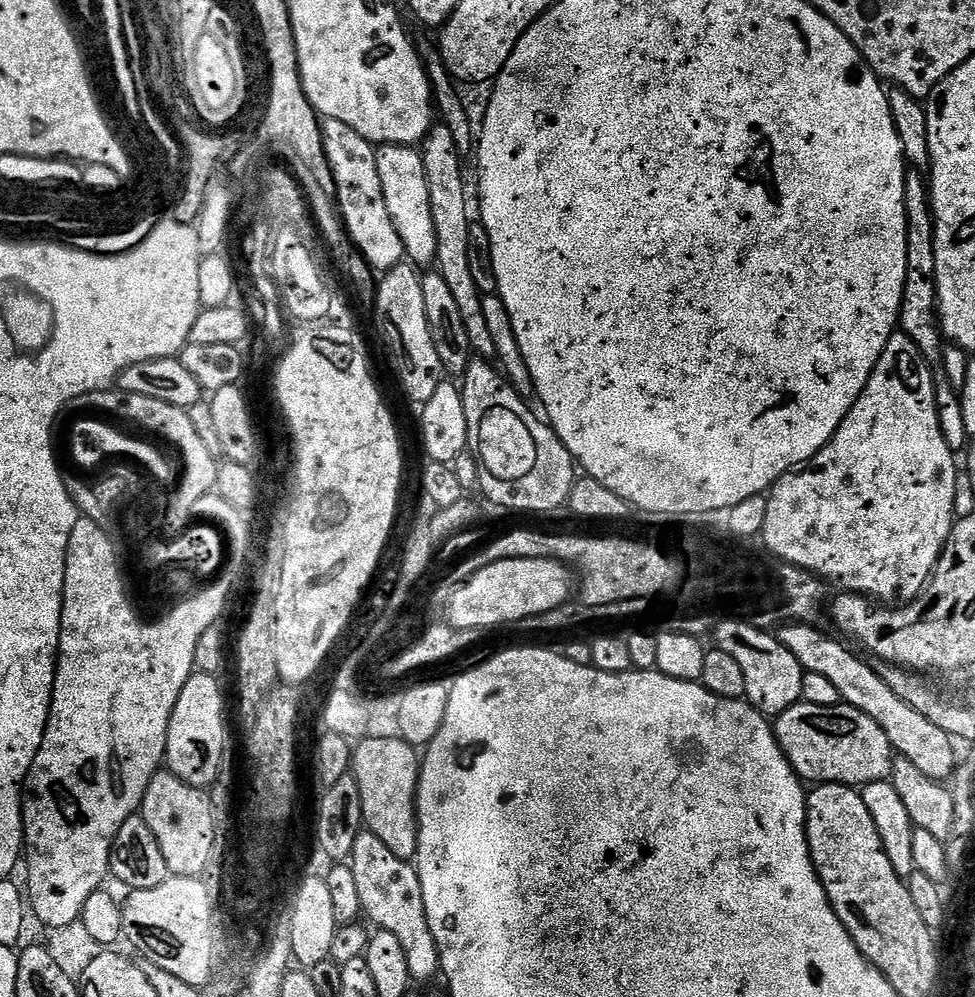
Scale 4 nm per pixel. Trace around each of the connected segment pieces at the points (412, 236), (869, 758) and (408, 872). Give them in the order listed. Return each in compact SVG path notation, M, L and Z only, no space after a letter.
M385 144L376 148L376 161L378 178L382 178L382 194L386 194L386 210L390 210L394 230L398 230L398 238L402 238L405 257L416 266L431 265L436 258L438 238L434 230L434 214L430 210L430 186L426 182L423 155L407 144Z
M803 702L787 708L774 720L776 741L801 781L816 784L863 786L892 775L894 749L890 738L862 710L849 704L814 706Z
M362 830L354 839L350 857L354 878L358 885L358 898L362 898L361 913L376 923L381 932L394 934L406 950L406 966L410 966L413 981L432 980L441 975L440 951L430 934L426 918L426 902L422 902L422 882L416 873L415 863L398 858L372 832Z

